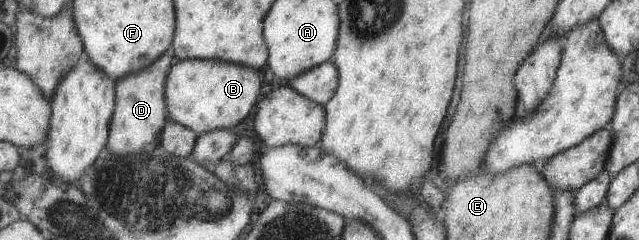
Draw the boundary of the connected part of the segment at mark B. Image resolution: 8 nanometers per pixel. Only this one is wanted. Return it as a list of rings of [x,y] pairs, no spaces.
[[[216,59],[180,60],[170,67],[164,83],[166,117],[198,136],[214,130],[235,130],[256,103],[262,79],[262,72],[238,63]]]

